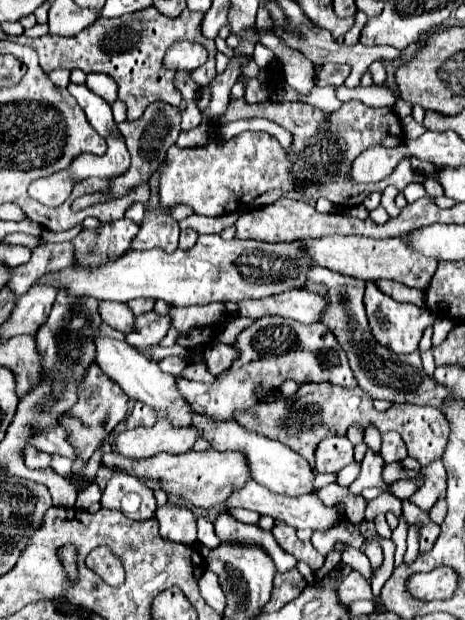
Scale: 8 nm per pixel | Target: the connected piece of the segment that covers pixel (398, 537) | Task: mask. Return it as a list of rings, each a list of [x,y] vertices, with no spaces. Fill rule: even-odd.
[[[402,515],[398,519],[398,526],[392,532],[391,539],[393,540],[396,550],[395,550],[395,568],[399,567],[404,559],[404,554],[407,548],[407,533],[408,533],[408,524],[404,520],[404,516]]]

